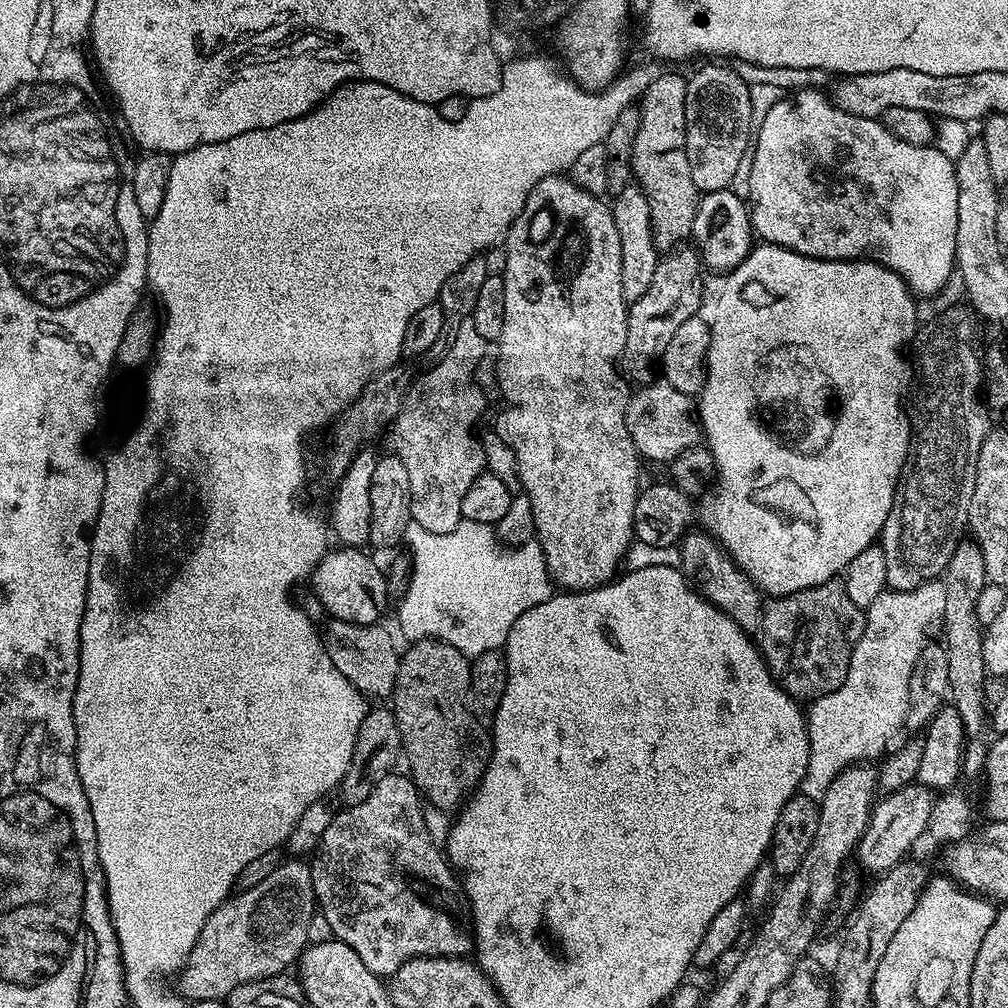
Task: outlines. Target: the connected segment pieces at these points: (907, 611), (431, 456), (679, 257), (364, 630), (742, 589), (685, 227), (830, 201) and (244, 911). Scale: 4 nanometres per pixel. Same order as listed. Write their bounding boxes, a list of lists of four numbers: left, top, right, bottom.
[[800,579,945,802],[390,318,490,534],[619,246,701,385],[322,619,401,698],[679,531,764,634],[632,71,698,250],[746,87,958,297],[178,858,318,1001]]

